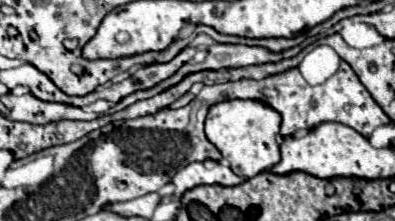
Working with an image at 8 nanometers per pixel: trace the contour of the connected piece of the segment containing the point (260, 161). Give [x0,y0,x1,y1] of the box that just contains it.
[206,101,280,177]

